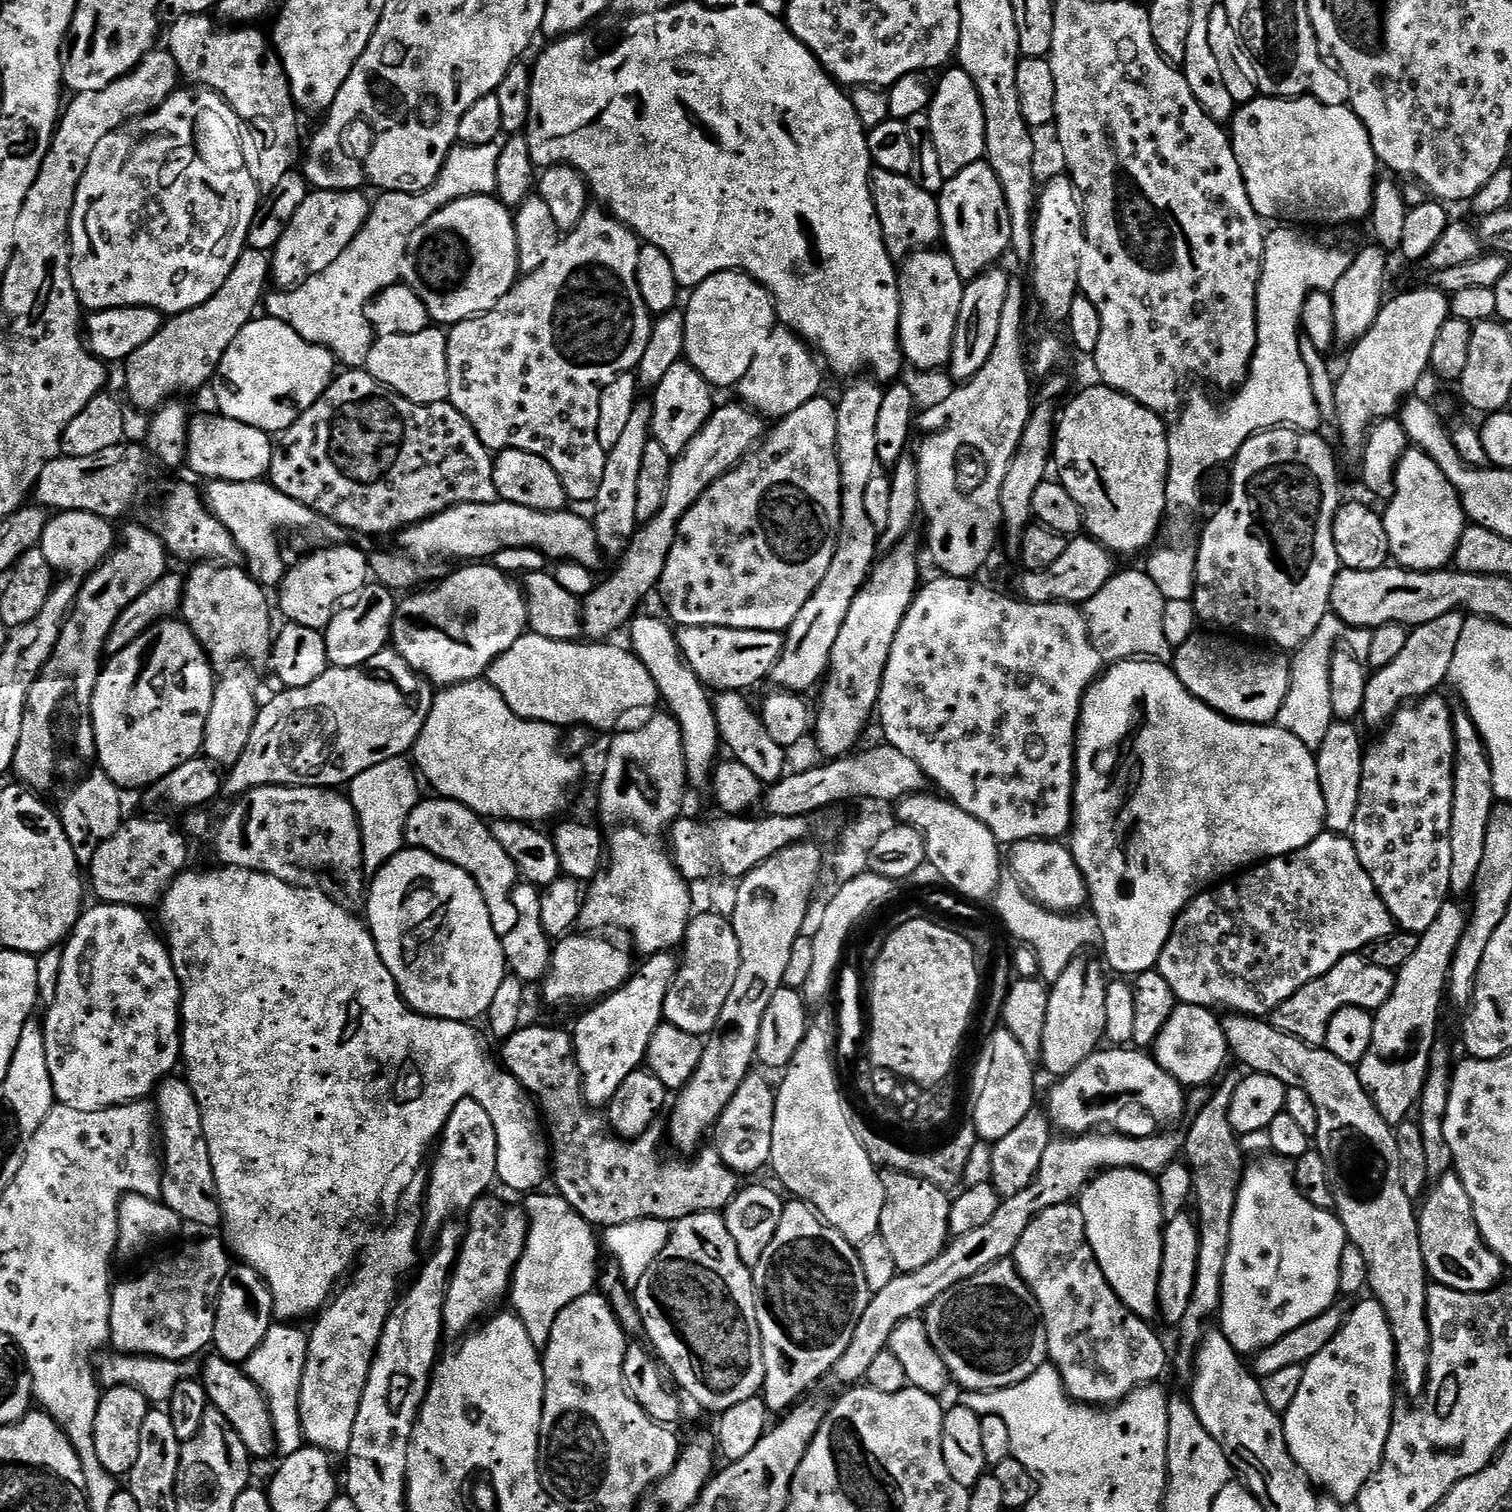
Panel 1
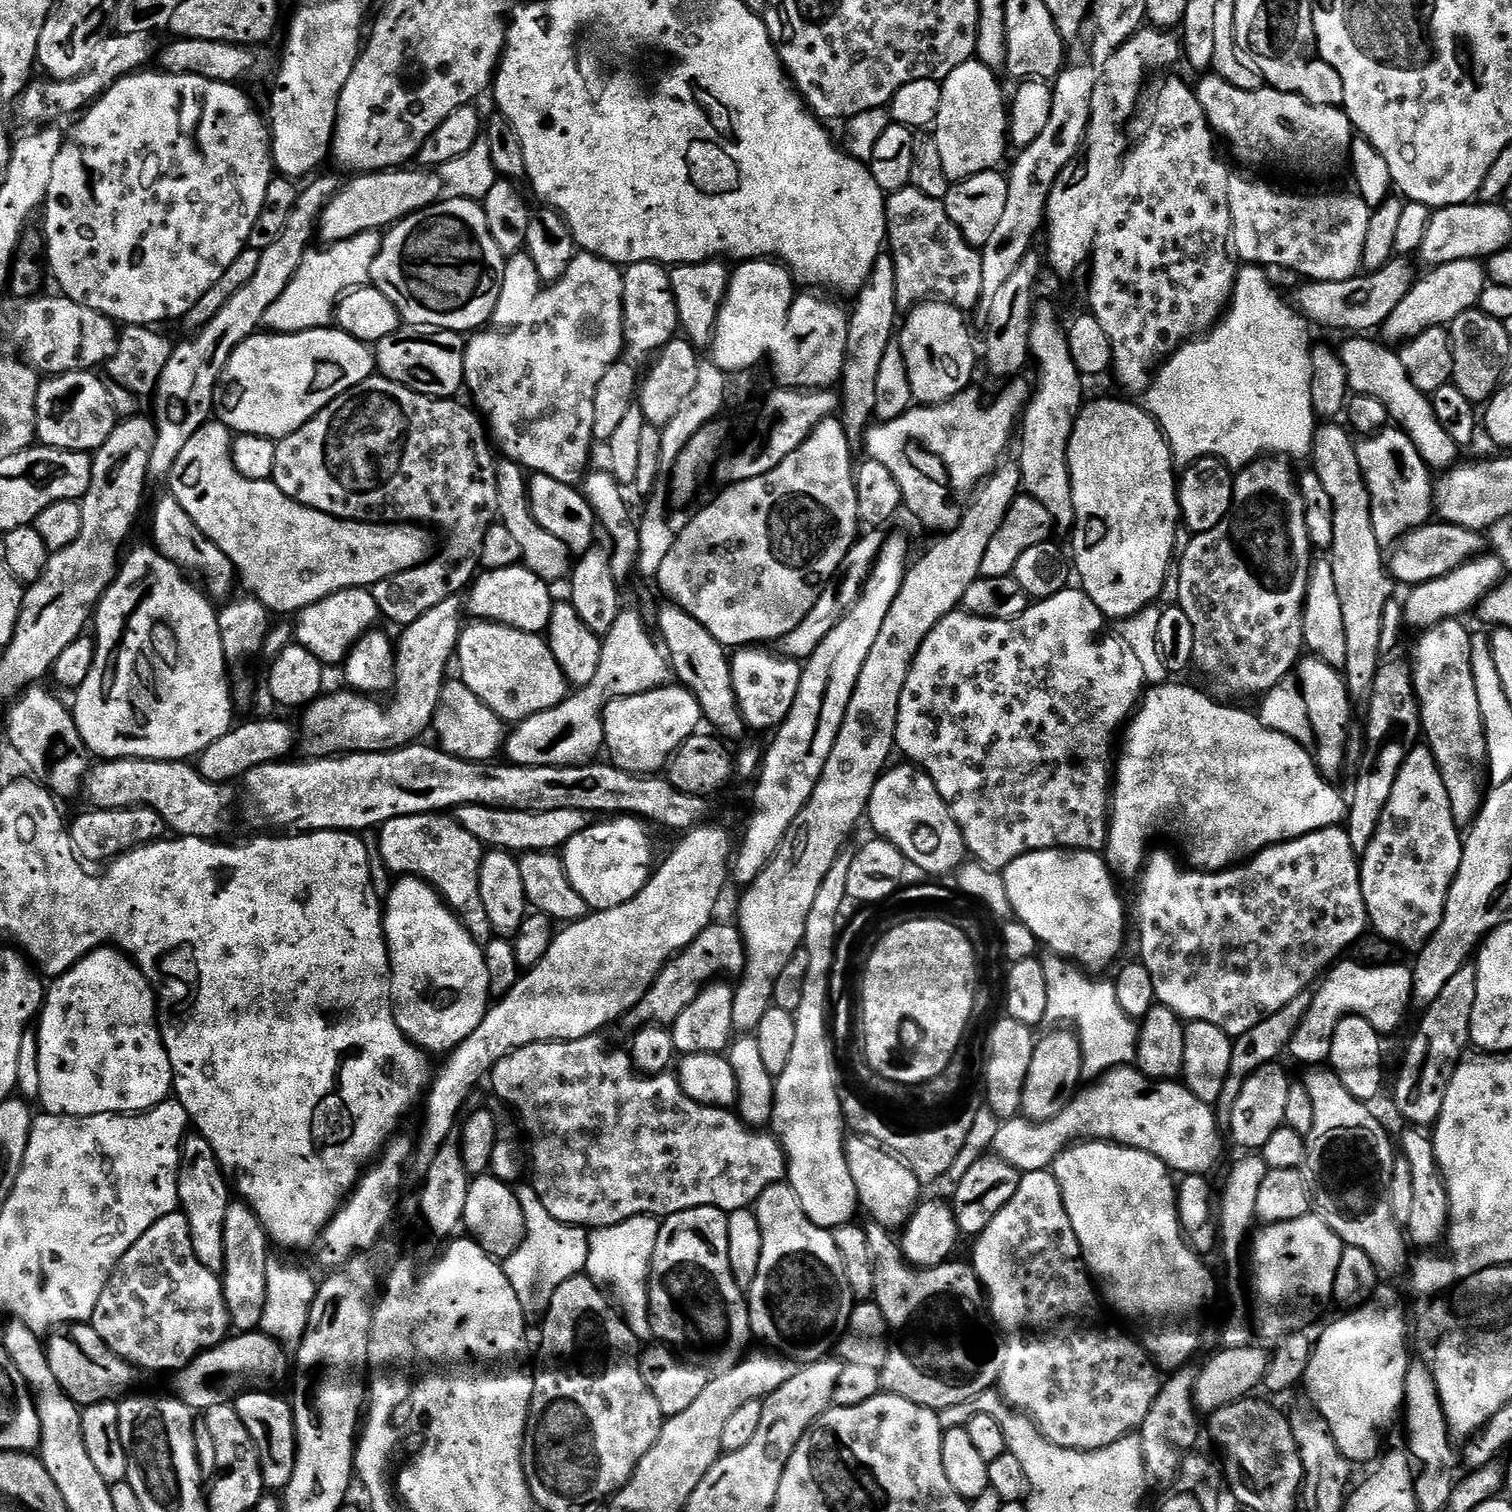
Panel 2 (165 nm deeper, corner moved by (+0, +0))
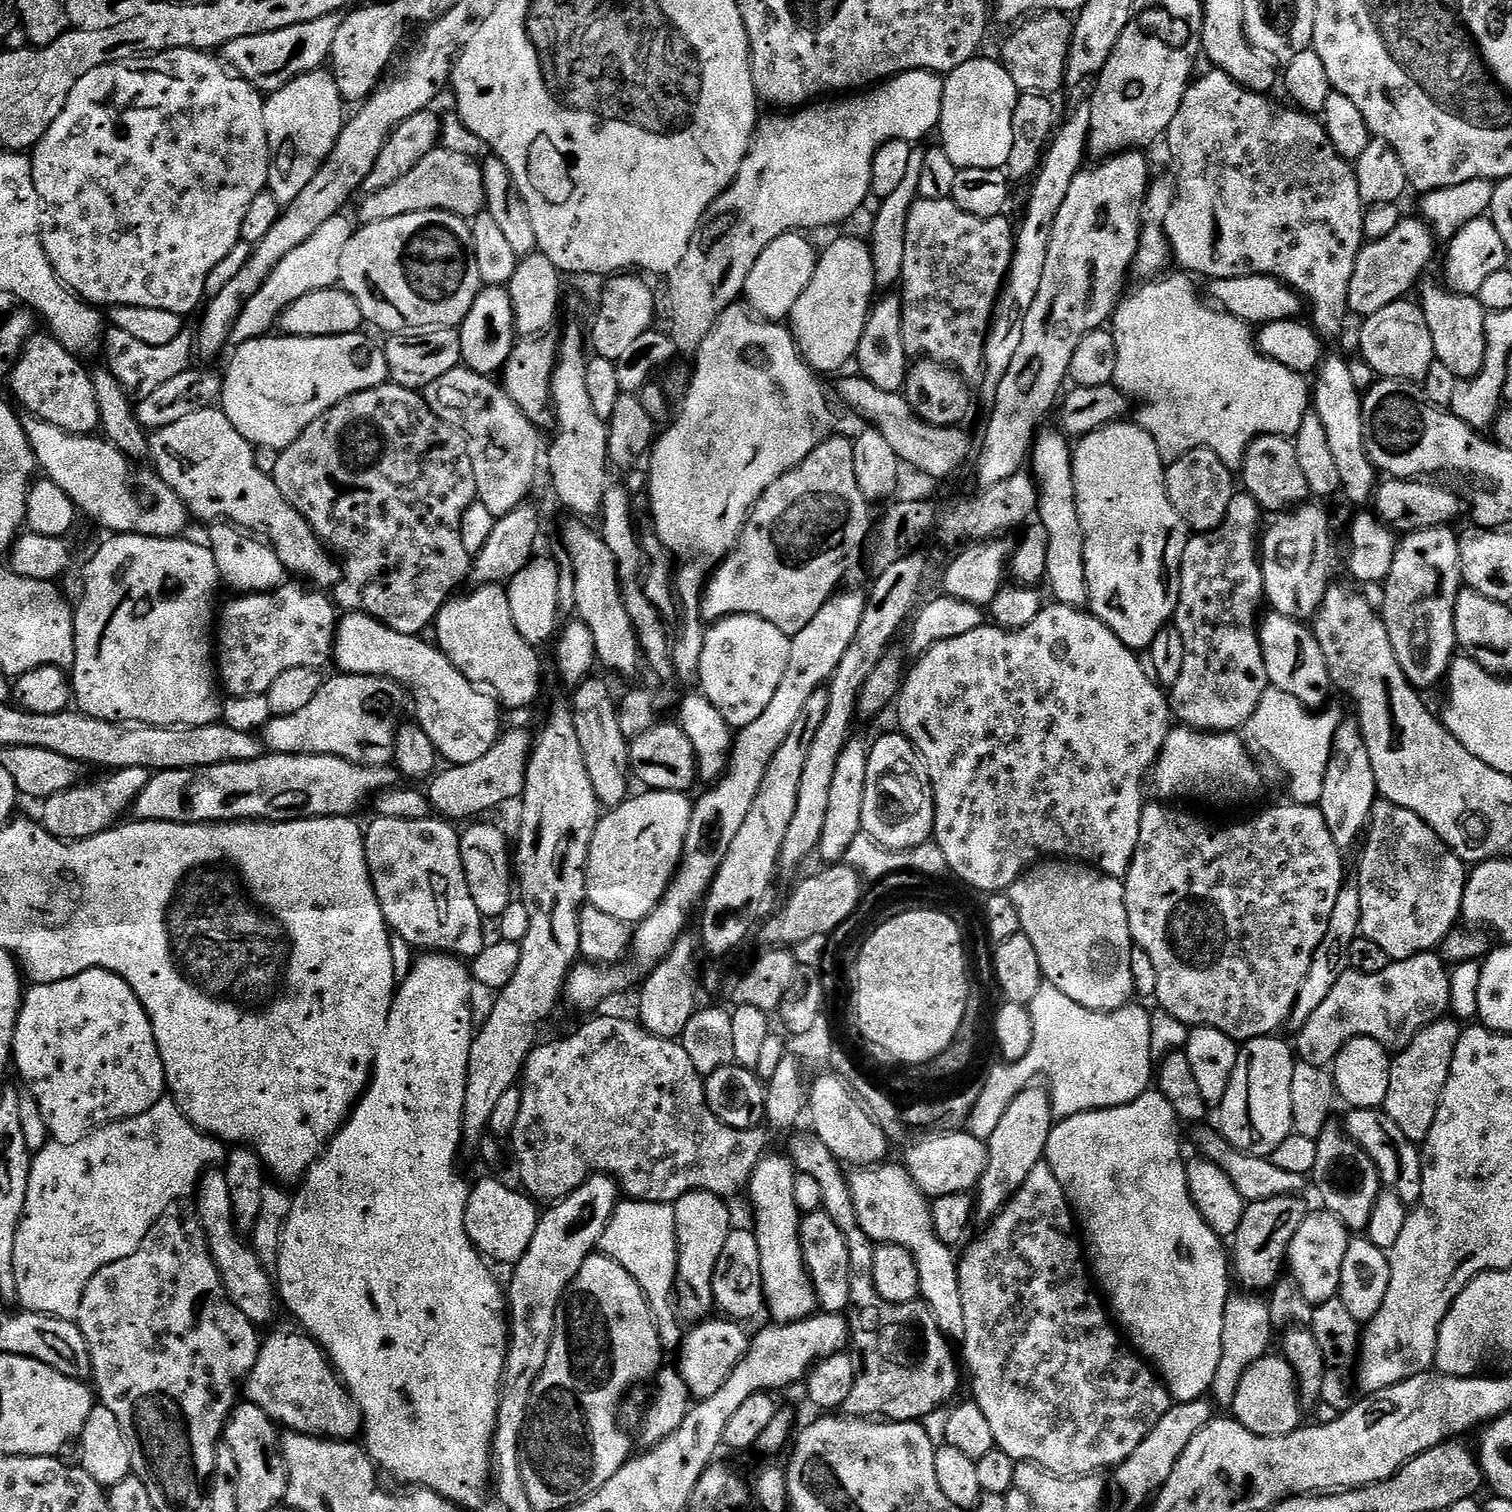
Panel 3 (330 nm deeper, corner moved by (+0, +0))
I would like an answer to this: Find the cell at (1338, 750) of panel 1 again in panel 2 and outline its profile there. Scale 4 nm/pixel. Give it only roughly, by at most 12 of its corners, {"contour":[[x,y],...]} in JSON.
{"contour":[[1311,654],[1298,687],[1316,769],[1346,767],[1354,699],[1345,673]]}

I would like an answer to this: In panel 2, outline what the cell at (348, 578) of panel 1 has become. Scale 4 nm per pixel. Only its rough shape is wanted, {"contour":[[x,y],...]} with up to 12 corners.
{"contour":[[366,588],[336,592],[295,617],[294,640],[343,665],[381,622]]}

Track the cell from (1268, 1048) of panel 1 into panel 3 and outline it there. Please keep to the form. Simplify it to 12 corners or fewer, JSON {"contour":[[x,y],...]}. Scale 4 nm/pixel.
{"contour":[[1339,1123],[1315,1142],[1310,1184],[1363,1233],[1382,1190],[1374,1162]]}

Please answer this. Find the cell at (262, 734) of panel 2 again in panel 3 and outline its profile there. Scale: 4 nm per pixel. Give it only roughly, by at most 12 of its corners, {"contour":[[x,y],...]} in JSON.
{"contour":[[336,674],[262,730],[269,753],[387,768],[410,696]]}

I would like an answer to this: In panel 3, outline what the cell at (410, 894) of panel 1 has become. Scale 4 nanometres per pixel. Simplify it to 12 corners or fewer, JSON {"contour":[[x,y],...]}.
{"contour":[[469,969],[399,981],[278,1296],[381,1473],[480,1508],[506,1292],[467,1236]]}

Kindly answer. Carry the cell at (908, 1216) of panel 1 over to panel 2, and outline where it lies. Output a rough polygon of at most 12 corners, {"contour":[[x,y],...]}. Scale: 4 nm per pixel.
{"contour":[[867,1136],[844,1149],[863,1211],[903,1229],[922,1181]]}

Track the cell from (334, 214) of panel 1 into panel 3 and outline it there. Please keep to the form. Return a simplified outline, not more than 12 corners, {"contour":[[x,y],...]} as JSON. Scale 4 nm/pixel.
{"contour":[[438,146],[369,193],[361,225],[426,210],[485,211],[484,169]]}

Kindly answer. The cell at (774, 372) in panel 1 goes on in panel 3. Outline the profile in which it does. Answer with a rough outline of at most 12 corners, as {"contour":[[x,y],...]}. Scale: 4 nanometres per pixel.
{"contour":[[872,249],[819,253],[790,331],[817,374],[853,363],[877,292]]}

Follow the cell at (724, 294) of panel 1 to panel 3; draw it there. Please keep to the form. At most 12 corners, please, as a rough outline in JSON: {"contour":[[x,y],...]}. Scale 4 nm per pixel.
{"contour":[[794,231],[754,262],[743,299],[787,321],[814,278],[818,248]]}

